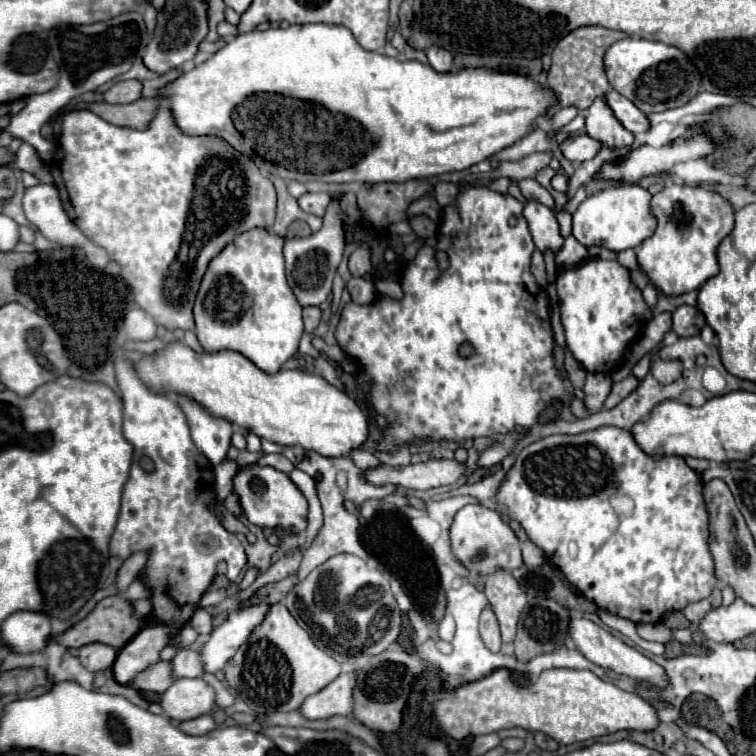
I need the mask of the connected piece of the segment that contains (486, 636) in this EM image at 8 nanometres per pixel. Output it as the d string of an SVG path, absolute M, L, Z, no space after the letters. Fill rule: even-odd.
M486 606L482 610L482 616L480 616L480 634L482 634L482 640L484 644L492 650L492 652L498 652L500 646L502 646L502 640L500 640L500 626L496 622L496 614L492 614L492 608Z

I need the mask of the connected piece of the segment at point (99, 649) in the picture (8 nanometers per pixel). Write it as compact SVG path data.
M86 644L80 648L78 652L78 660L82 662L84 668L88 668L90 672L100 672L100 670L108 670L114 660L116 660L116 648L112 646L104 646L104 644Z

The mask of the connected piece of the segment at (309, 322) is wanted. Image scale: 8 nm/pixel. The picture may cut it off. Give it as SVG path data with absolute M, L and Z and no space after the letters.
M304 312L304 330L312 334L320 324L320 318L322 318L322 312Z

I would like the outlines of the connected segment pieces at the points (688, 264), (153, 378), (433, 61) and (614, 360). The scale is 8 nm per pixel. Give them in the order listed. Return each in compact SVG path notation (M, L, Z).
M668 184L662 192L652 196L652 214L658 226L654 234L636 248L636 254L642 272L650 276L650 282L660 294L678 296L692 292L718 274L716 250L734 226L734 206L726 198L700 186Z
M172 342L156 356L138 360L136 372L152 390L186 394L208 408L212 416L226 418L280 446L302 446L322 456L342 458L368 440L368 416L356 400L312 372L266 374L240 352L194 352L182 342Z
M430 46L426 50L428 54L428 62L432 68L436 68L438 72L448 72L452 70L452 54L440 46Z
M588 258L574 268L562 270L556 280L556 290L560 304L560 322L566 332L566 348L588 372L612 374L632 340L638 336L642 324L652 320L652 308L644 302L642 290L636 288L636 284L632 282L630 270L624 268L618 260Z

